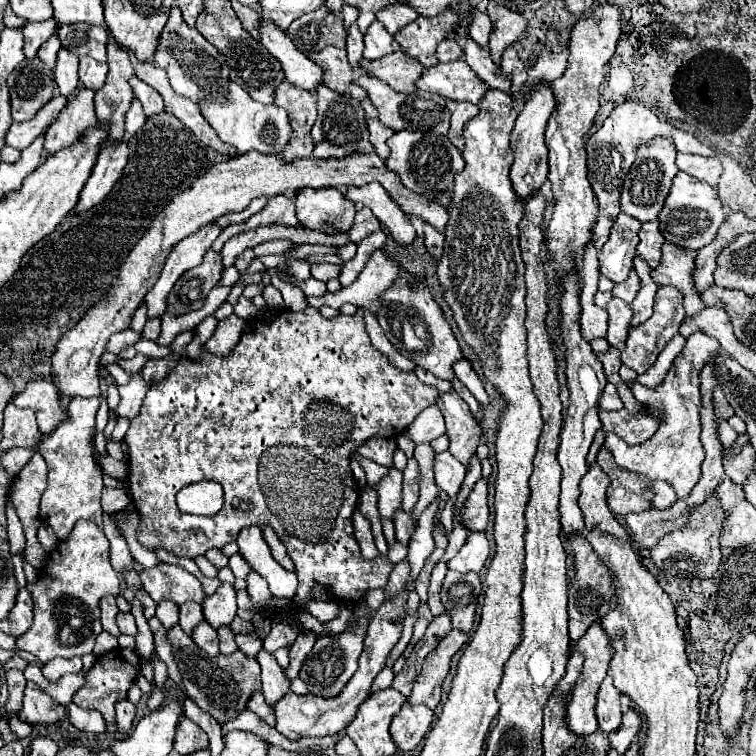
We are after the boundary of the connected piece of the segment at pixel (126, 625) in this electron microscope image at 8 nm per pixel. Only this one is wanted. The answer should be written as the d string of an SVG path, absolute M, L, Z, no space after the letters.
M118 612L116 616L116 624L120 628L122 634L130 634L130 636L136 636L136 622L134 622L134 616L130 612Z

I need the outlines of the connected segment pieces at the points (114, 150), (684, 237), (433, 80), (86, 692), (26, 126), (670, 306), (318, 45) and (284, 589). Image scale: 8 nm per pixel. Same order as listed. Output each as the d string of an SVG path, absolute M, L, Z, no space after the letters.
M122 140L114 146L106 146L98 154L92 176L88 178L72 214L86 212L92 206L96 206L98 202L102 202L108 196L108 192L114 188L118 178L122 176L126 162L128 162L128 142L126 140Z
M678 172L672 180L672 188L668 192L662 212L658 214L658 220L660 220L660 232L668 242L680 248L700 250L702 246L706 246L710 240L716 238L718 228L726 220L726 212L718 202L718 192L710 184L696 180L686 172Z
M464 60L424 68L422 76L416 80L416 88L440 94L448 100L468 100L472 104L478 104L486 92L486 84L480 82Z
M114 648L108 654L100 656L92 670L86 672L86 684L74 694L74 704L78 704L80 708L86 710L98 710L108 726L108 732L114 734L116 732L116 720L114 720L114 706L120 700L126 700L128 688L134 682L134 678L140 674L140 658L132 648Z
M54 96L32 120L24 120L24 122L12 122L12 126L6 132L6 146L14 146L16 150L24 150L26 146L30 146L30 142L42 134L50 122L60 114L60 110L66 106L66 98L64 96Z
M660 286L654 300L654 314L644 324L638 324L638 328L628 330L626 350L622 352L622 364L636 370L638 374L644 374L658 358L658 354L664 350L664 346L678 334L680 322L684 320L684 306L682 306L684 294L672 286Z
M320 6L312 14L294 20L286 34L304 54L318 52L326 46L346 48L344 18L340 12L326 10L326 6Z
M260 526L246 528L238 536L238 548L242 558L268 581L269 590L273 597L293 598L298 586L297 575L294 571L284 570L270 554L268 544L260 532Z

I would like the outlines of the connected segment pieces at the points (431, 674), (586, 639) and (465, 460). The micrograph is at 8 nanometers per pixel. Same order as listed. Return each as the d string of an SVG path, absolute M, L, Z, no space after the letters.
M452 630L440 642L440 646L434 648L434 652L424 660L422 672L414 682L414 688L408 696L410 704L424 704L428 708L436 708L436 704L440 702L442 682L450 672L450 660L464 646L466 640L468 640L466 634Z
M592 624L586 634L578 640L578 648L582 650L584 654L584 668L582 668L582 674L576 682L576 688L572 690L570 694L570 702L566 706L566 722L570 724L570 730L576 732L576 734L590 734L594 730L598 730L598 722L596 722L596 714L594 714L594 708L596 708L596 694L598 694L598 686L600 682L606 678L606 672L608 672L608 664L614 656L614 646L612 646L612 638L604 632L604 628L600 624Z
M440 394L436 406L442 410L446 418L446 434L450 438L450 452L456 460L460 460L466 468L470 466L470 458L476 454L482 430L478 420L472 416L466 402L456 394Z

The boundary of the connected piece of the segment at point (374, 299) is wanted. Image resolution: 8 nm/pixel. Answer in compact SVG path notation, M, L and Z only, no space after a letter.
M376 250L352 286L334 294L326 292L322 298L308 298L308 304L314 308L324 304L354 304L358 308L378 312L378 294L390 286L392 278L398 278L398 262L394 262L384 250Z

